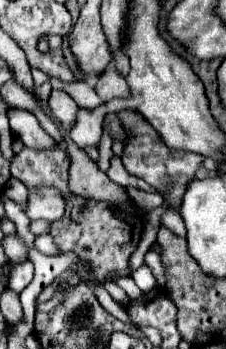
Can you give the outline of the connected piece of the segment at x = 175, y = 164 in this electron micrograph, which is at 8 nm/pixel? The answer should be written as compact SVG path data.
M122 109L116 113L116 117L120 119L120 123L126 131L122 165L130 171L130 175L144 179L148 185L156 187L162 195L168 193L170 207L178 207L178 203L182 201L182 195L186 191L186 185L194 177L196 169L202 165L204 155L188 153L188 151L170 151L168 147L164 147L164 143L160 143L160 137L156 135L156 131L150 127L150 123L138 111Z

